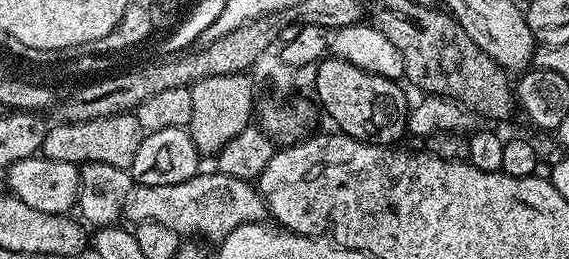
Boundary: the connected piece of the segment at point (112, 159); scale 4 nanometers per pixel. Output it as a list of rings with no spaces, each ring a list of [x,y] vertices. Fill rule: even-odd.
[[[134,112],[114,114],[88,122],[59,122],[48,129],[41,154],[49,160],[65,160],[77,167],[84,166],[87,162],[96,162],[130,170],[133,156],[137,156],[137,148],[141,148],[144,137],[145,132]]]

